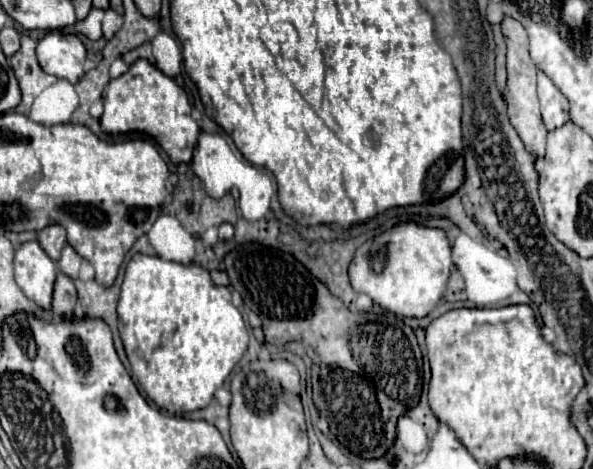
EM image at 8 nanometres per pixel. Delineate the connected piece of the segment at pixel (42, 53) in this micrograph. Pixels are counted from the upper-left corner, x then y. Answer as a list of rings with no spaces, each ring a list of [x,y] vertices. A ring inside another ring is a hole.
[[[51,32],[37,42],[37,60],[47,74],[77,84],[85,74],[87,50],[75,34]]]

